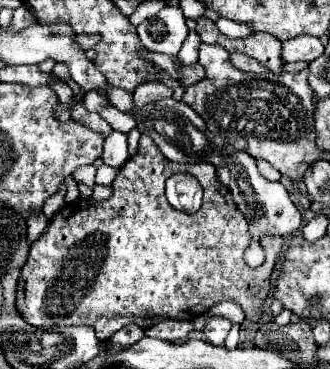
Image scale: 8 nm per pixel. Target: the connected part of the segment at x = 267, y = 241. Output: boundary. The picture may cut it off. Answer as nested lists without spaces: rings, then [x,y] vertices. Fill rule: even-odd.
[[[142,137],[138,153],[122,165],[112,189],[114,193],[106,201],[98,203],[94,199],[78,199],[70,205],[64,205],[50,219],[42,237],[32,243],[18,283],[20,297],[16,299],[16,309],[24,321],[40,329],[90,325],[94,327],[96,337],[102,341],[108,341],[112,333],[128,323],[148,329],[164,319],[192,321],[220,301],[236,301],[248,319],[260,321],[264,299],[270,291],[270,273],[282,251],[282,237],[262,237],[260,243],[266,251],[266,261],[254,269],[246,265],[242,255],[252,239],[248,221],[232,201],[230,189],[218,181],[216,169],[210,163],[176,165],[172,161],[164,161],[164,155],[156,143],[150,137]],[[178,171],[194,175],[204,189],[204,201],[196,213],[182,213],[174,209],[164,195],[164,181]],[[248,287],[260,289],[256,299],[248,297]]]

